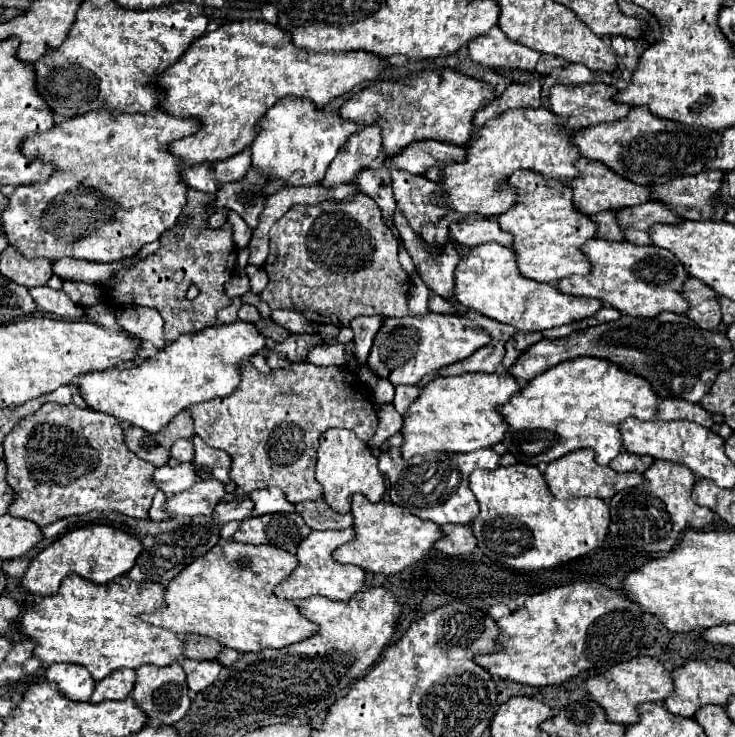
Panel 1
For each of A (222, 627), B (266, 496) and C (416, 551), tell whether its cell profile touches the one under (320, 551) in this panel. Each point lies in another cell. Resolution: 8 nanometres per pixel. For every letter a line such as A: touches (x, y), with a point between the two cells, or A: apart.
A: touches (284, 579)
B: apart
C: touches (346, 563)

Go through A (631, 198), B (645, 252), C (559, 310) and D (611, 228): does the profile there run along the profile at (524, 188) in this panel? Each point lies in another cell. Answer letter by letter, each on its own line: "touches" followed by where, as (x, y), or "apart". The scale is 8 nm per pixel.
A: touches (573, 202)
B: touches (584, 258)
C: touches (521, 274)
D: touches (595, 223)

